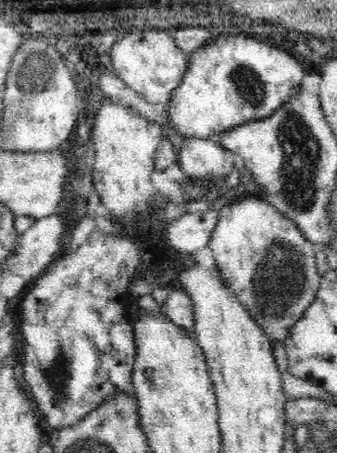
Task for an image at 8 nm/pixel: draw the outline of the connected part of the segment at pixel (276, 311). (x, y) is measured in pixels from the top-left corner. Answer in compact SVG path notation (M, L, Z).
M266 197L232 198L229 204L218 209L218 222L209 241L215 265L228 283L230 291L242 302L257 324L263 327L270 340L284 342L288 327L302 317L302 311L314 301L321 275L316 271L313 242L306 239L298 224L286 218Z

